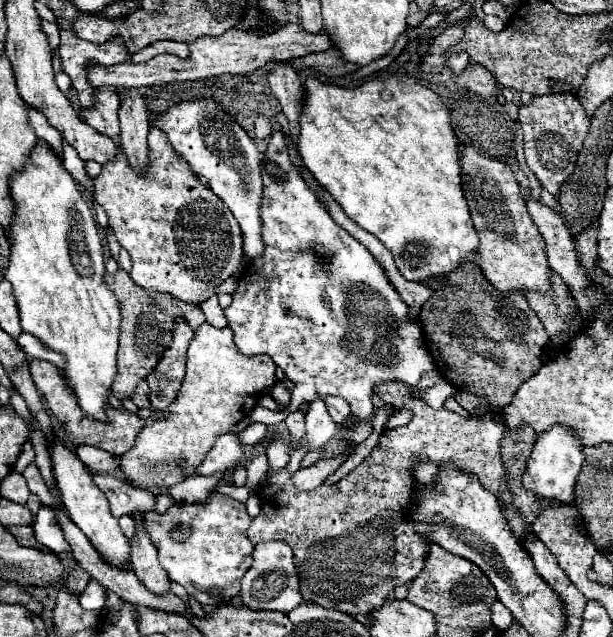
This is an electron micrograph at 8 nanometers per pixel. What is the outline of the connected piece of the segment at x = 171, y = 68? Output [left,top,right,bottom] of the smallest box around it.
[89,23,331,87]

